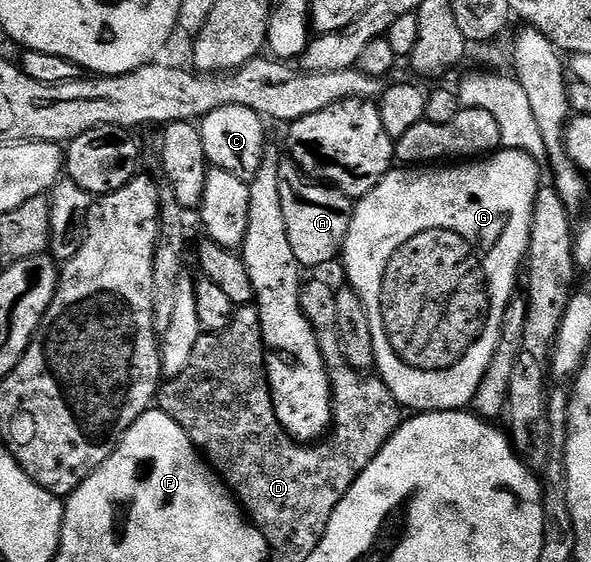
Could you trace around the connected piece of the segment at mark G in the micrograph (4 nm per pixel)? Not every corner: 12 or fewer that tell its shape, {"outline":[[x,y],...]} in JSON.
{"outline":[[521,150],[392,169],[341,264],[374,370],[466,408],[527,258]]}

